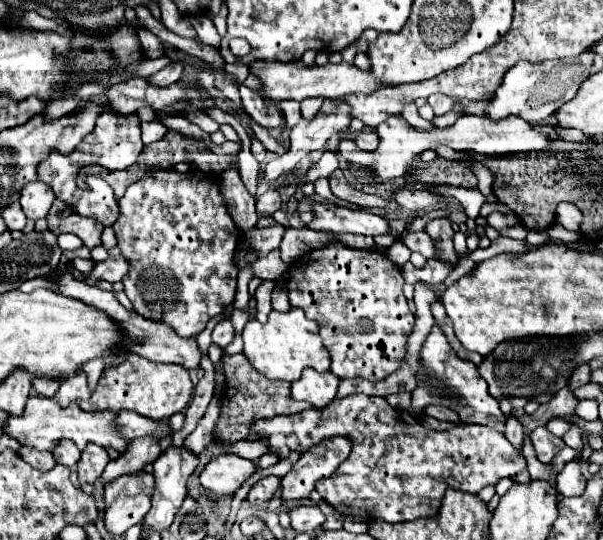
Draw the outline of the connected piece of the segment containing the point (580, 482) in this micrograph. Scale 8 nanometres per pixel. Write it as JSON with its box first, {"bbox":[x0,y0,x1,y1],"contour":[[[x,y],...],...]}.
{"bbox":[556,461,586,497],"contour":[[[570,461],[562,473],[556,477],[556,487],[562,497],[578,497],[586,489],[586,479],[580,473],[580,465],[576,461]]]}

